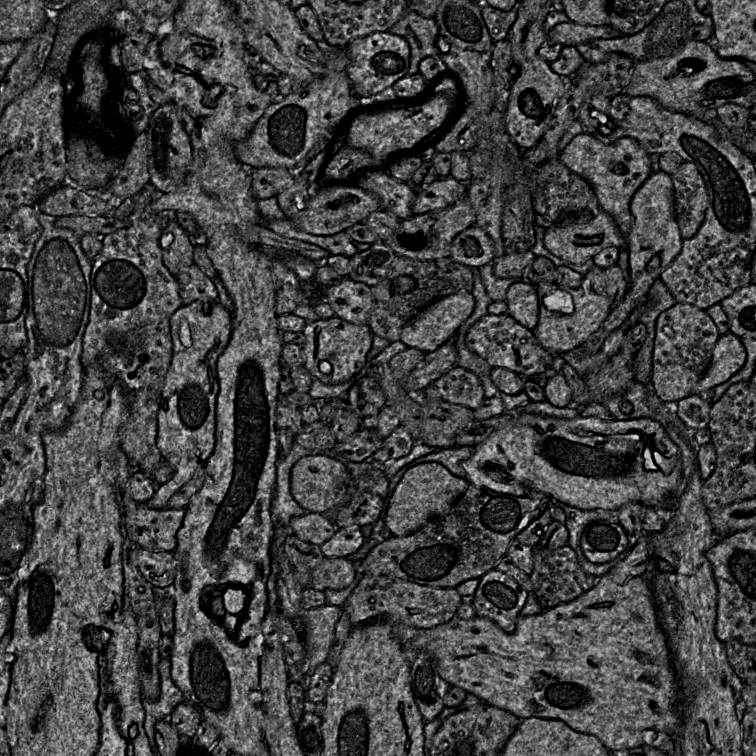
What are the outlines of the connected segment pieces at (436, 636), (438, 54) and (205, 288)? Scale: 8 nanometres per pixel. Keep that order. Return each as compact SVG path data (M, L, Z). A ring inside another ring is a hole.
M605 574L597 579L591 589L570 602L544 609L536 615L519 615L512 633L505 632L488 618L475 616L463 620L455 615L447 623L434 628L415 630L411 645L418 651L428 650L435 656L438 674L451 686L457 686L467 693L476 695L487 704L509 711L521 720L530 717L561 720L577 732L594 735L610 751L642 747L646 744L643 739L644 730L653 730L656 733L672 736L678 731L681 722L681 690L678 678L672 664L666 637L659 623L652 590L644 576L632 577L624 584L617 584L608 574Z
M409 9L388 32L405 38L410 46L410 63L406 75L419 73L419 64L425 57L441 59L443 53L437 47L439 27L434 18L426 19Z
M195 263L183 268L182 272L187 272L189 277L188 283L185 284L180 280L178 284L178 293L184 305L201 301L205 311L209 311L212 304L219 302L213 281Z

